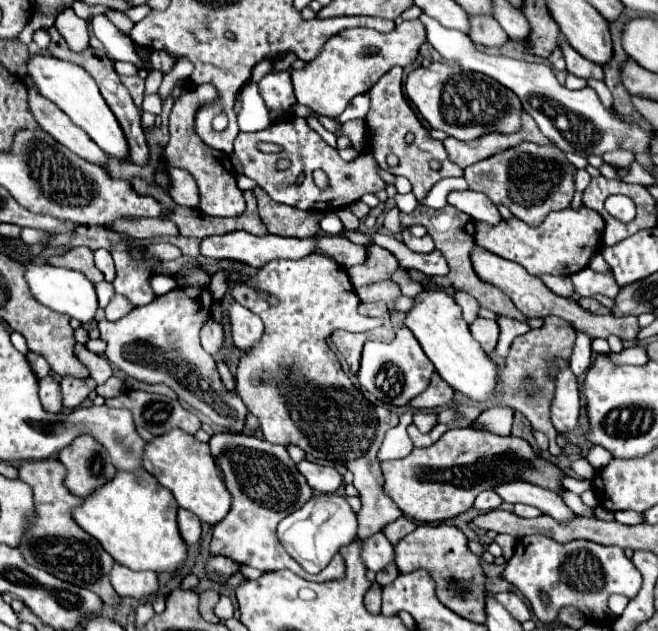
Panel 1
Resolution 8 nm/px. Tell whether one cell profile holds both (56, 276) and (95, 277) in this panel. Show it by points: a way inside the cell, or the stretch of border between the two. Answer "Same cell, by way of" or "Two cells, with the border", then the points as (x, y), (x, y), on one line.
Two cells, with the border (50, 264), (80, 271), (94, 284)

